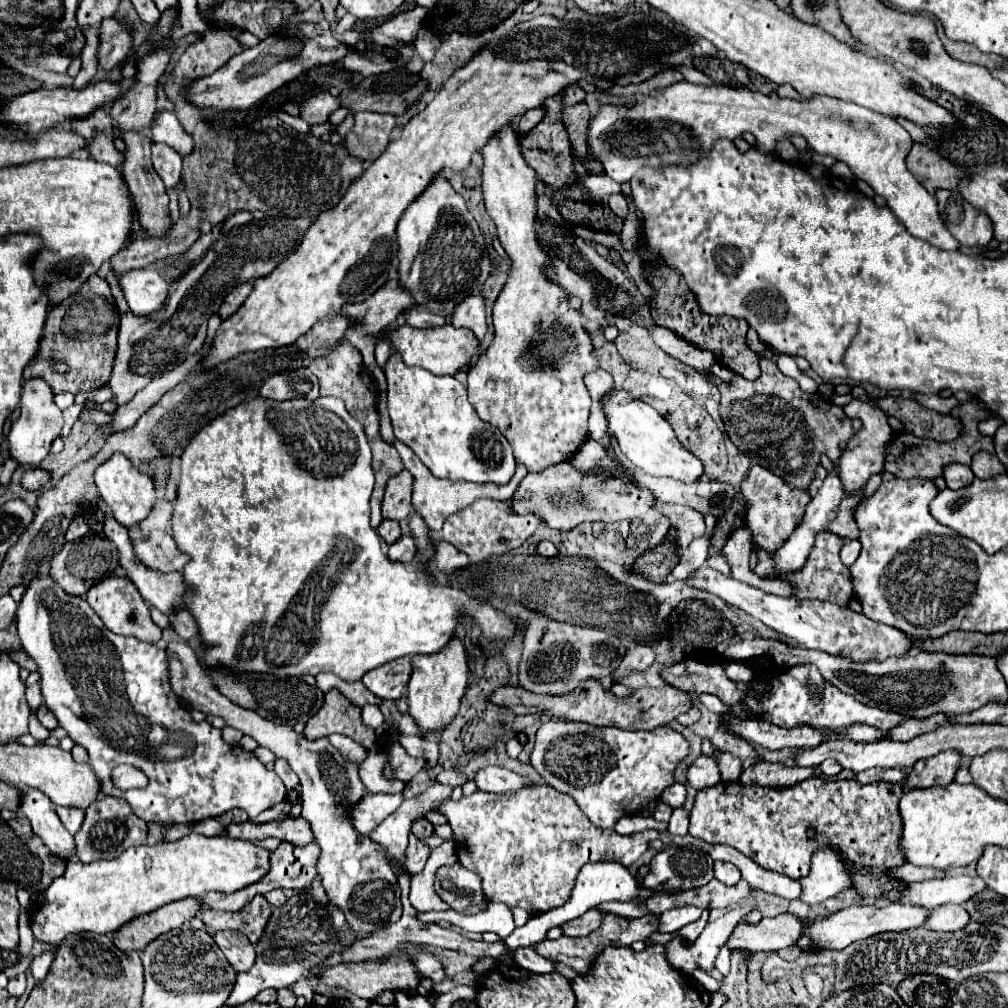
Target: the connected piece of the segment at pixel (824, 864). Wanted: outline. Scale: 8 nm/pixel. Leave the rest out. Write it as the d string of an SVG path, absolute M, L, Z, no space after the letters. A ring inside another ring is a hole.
M822 848L812 856L808 878L800 880L802 900L808 904L824 902L826 898L848 890L852 886L848 866L842 862L836 850Z

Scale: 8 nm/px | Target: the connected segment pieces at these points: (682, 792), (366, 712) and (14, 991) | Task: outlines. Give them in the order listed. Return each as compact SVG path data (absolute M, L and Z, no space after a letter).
M672 784L672 786L668 786L668 790L664 790L664 794L662 794L662 802L670 804L672 808L682 806L684 800L686 800L686 786L684 786L684 784Z
M364 706L362 708L362 720L370 728L378 728L380 724L384 724L384 716L382 716L382 712L376 706Z
M18 974L18 976L14 976L14 978L10 978L10 982L8 982L8 986L6 986L8 990L10 990L10 994L12 996L22 996L22 992L26 990L26 978L24 978L24 974Z

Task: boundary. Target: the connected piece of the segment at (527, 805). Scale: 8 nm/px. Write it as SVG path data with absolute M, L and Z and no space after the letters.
M526 786L522 790L504 792L504 794L474 792L472 796L462 798L460 802L454 800L446 802L440 808L440 812L444 812L448 824L454 830L458 862L482 878L484 896L490 902L502 902L508 908L518 906L528 912L548 912L556 906L562 906L570 896L576 874L588 862L616 860L622 866L630 866L648 850L648 844L652 840L660 839L664 846L672 843L665 833L656 830L620 836L614 830L596 828L588 820L588 816L580 810L580 806L572 798L568 798L568 794L552 790L550 786Z

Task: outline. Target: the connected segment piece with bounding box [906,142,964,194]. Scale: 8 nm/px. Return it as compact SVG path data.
M916 142L906 158L906 166L910 174L930 192L946 188L954 190L956 184L964 178L964 172L958 170L952 162L942 158L934 148Z

